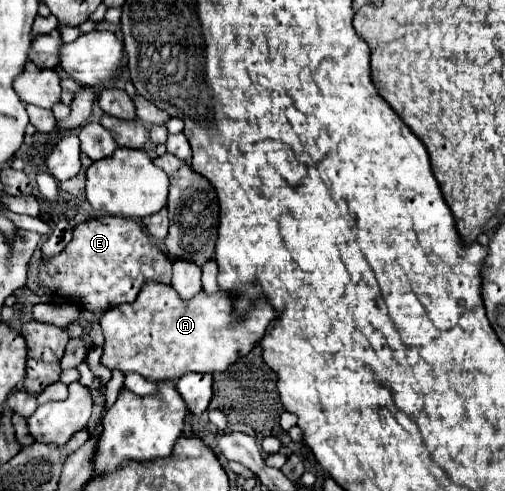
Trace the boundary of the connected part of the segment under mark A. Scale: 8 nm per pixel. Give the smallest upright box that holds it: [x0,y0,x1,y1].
[101,283,277,381]

